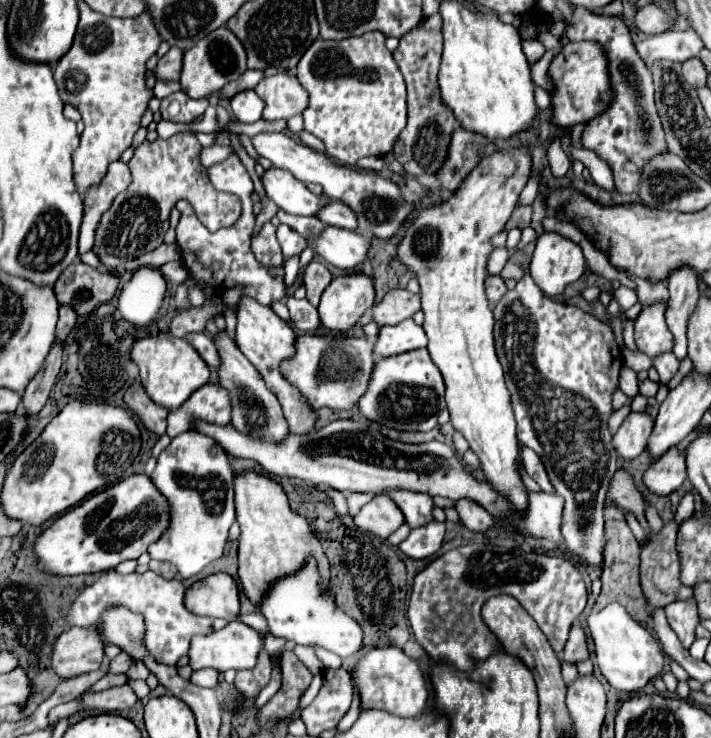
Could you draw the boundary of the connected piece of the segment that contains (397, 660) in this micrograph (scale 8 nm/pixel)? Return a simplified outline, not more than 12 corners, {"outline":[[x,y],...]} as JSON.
{"outline":[[402,648],[366,652],[352,674],[364,708],[418,716],[424,672]]}

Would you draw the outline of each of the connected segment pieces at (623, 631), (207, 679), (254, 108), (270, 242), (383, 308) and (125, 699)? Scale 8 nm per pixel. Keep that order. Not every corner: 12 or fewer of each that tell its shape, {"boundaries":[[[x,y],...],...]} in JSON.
{"boundaries":[[[620,604],[590,612],[598,668],[636,692],[662,672],[660,640]],[[194,670],[190,682],[214,688],[220,674],[216,670]],[[254,90],[238,92],[232,114],[240,122],[262,118],[264,102]],[[266,222],[252,252],[264,266],[282,266],[284,254],[276,226]],[[390,290],[372,308],[378,326],[398,324],[420,310],[420,296]],[[124,684],[86,694],[82,702],[104,712],[132,708],[136,692]]]}

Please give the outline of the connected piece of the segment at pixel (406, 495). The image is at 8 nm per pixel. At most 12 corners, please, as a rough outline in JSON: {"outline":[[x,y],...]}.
{"outline":[[386,490],[410,528],[432,520],[432,498],[412,490]]}

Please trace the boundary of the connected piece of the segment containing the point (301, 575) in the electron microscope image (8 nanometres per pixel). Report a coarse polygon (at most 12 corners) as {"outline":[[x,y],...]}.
{"outline":[[314,560],[260,612],[274,636],[342,658],[364,632],[320,592]]}

